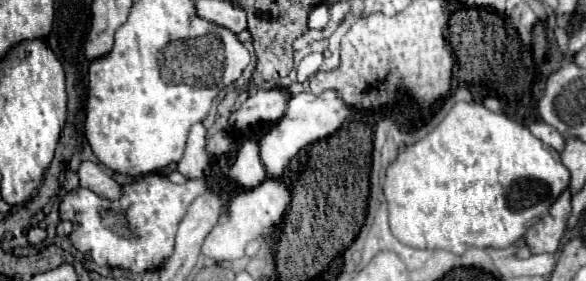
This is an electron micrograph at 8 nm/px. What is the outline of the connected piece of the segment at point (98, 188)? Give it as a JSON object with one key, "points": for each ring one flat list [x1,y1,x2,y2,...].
{"points":[[83,162,77,174,79,174,81,186,93,190,97,196,109,198,109,200,117,200,117,196,121,196,121,184,113,180,109,174,105,174,97,164]]}

